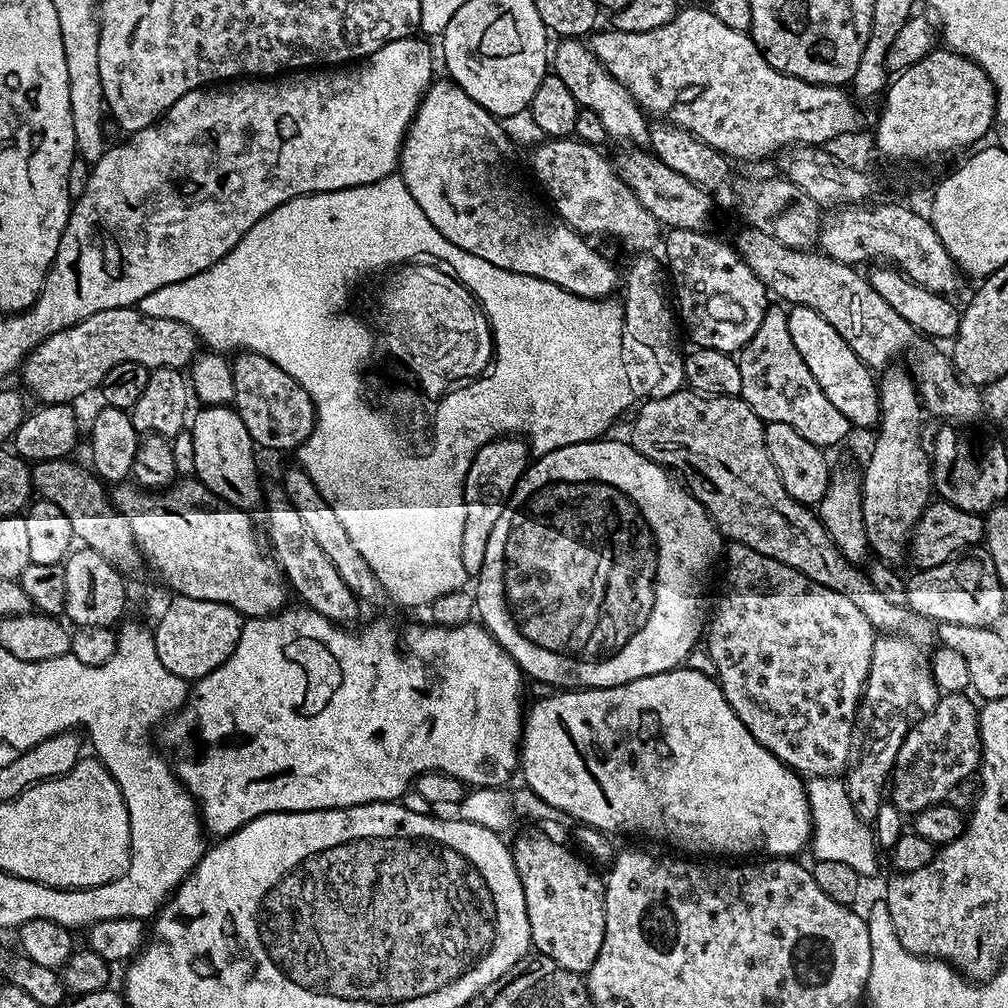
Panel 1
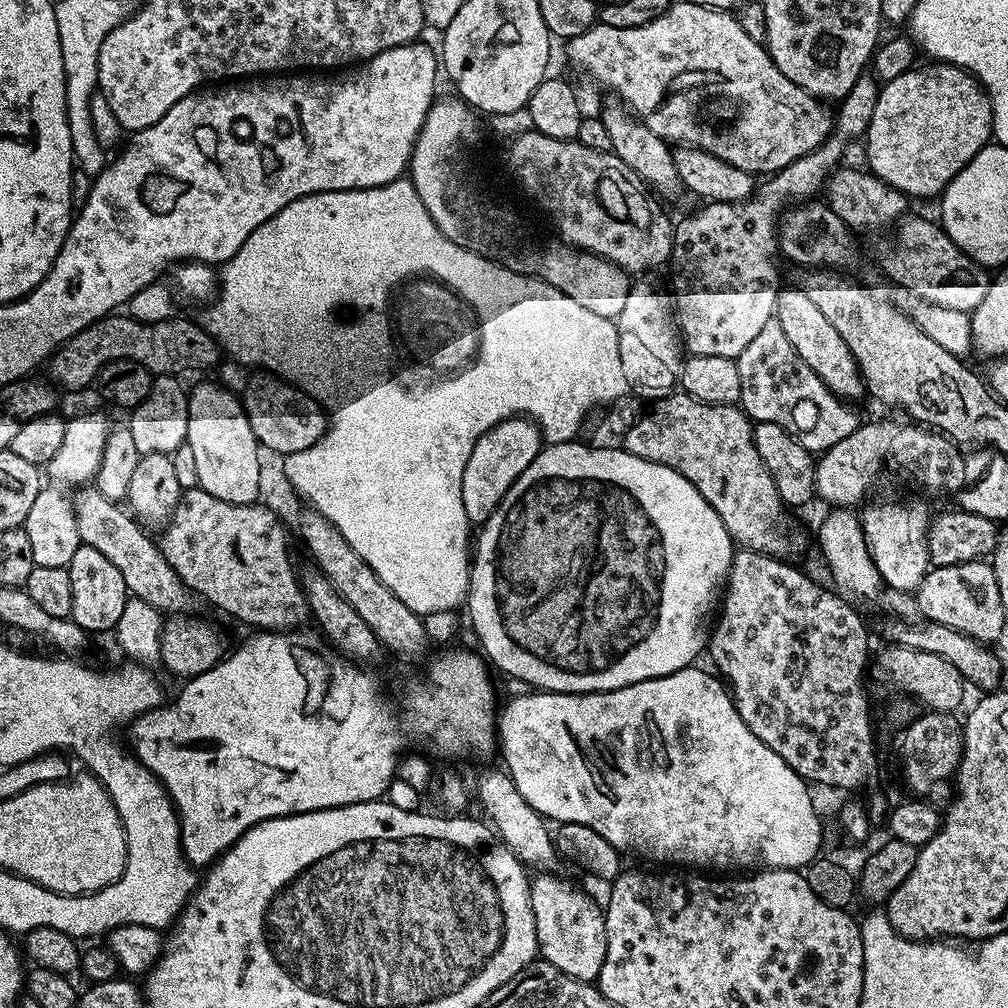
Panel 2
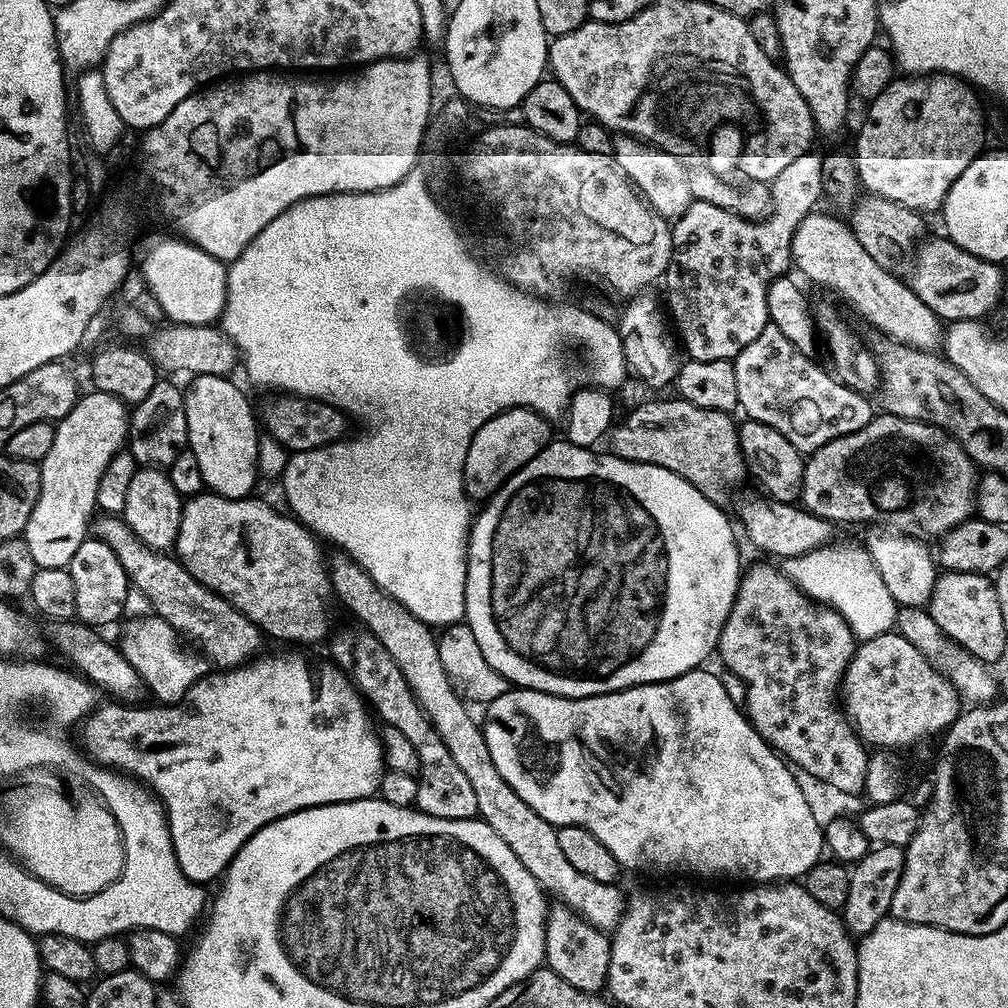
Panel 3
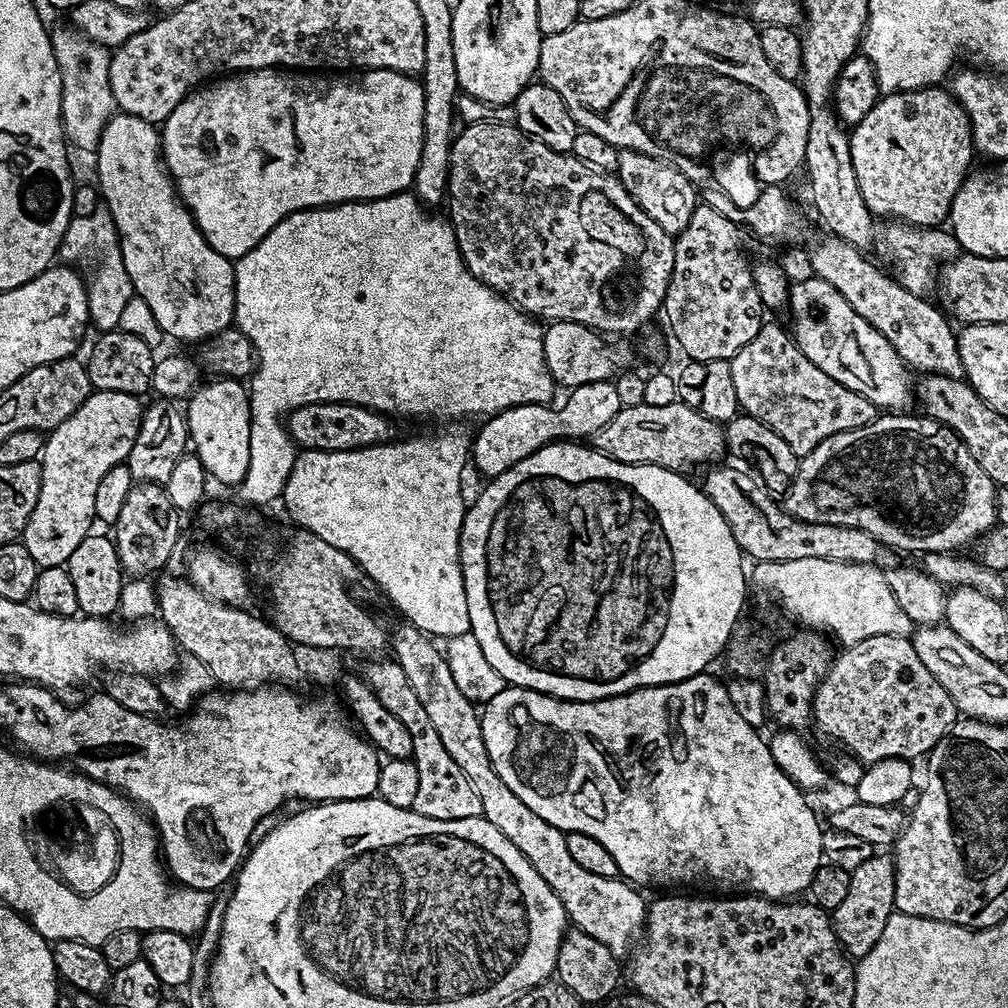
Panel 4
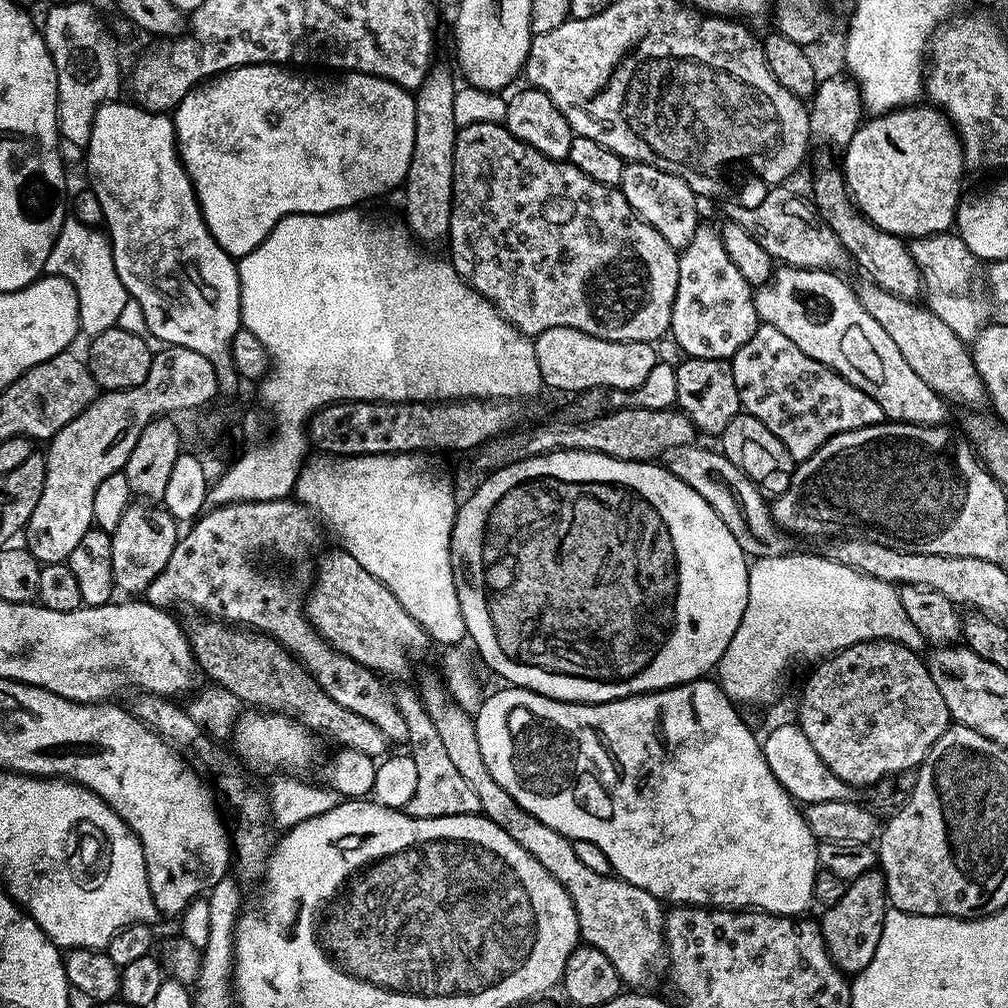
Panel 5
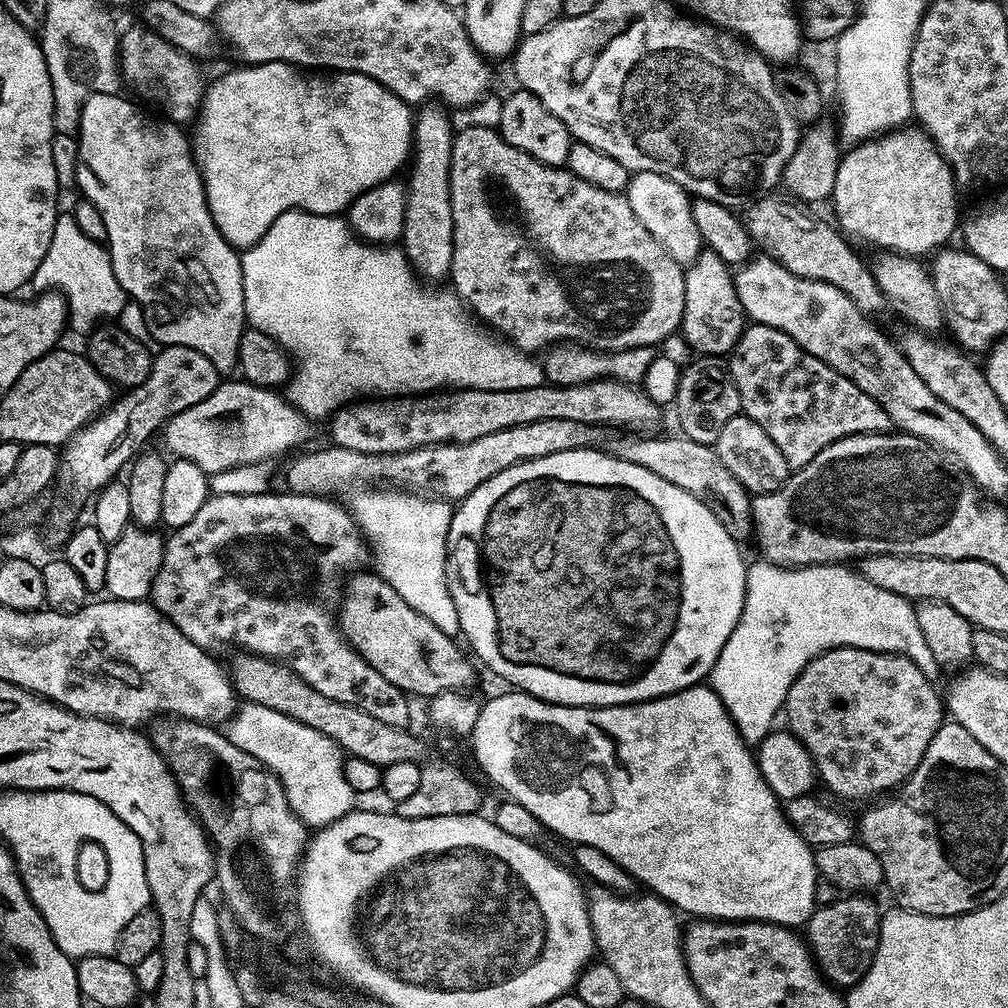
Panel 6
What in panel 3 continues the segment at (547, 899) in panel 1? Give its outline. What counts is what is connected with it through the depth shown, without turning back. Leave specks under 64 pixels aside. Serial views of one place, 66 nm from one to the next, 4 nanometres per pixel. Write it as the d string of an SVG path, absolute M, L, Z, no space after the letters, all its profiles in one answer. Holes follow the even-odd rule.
M557 903L548 909L544 959L554 974L566 978L570 986L583 992L599 993L608 983L612 941L600 929L586 922L572 908Z

